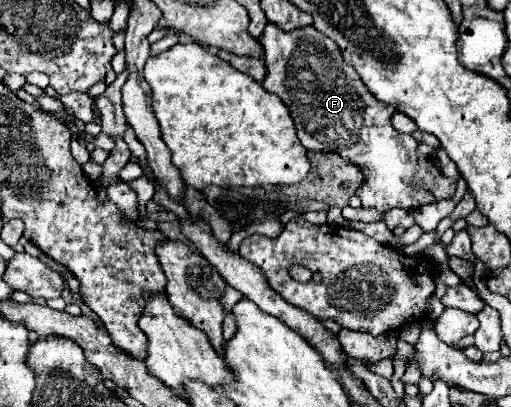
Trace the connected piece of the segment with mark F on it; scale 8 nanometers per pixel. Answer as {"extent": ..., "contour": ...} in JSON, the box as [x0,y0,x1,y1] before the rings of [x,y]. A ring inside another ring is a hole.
{"extent":[259,22,455,212],"contour":[[[267,22],[259,42],[265,48],[267,64],[263,88],[285,102],[295,120],[297,136],[307,150],[337,152],[365,172],[365,184],[357,190],[363,206],[377,208],[379,212],[391,208],[415,210],[455,194],[455,180],[445,178],[435,164],[419,156],[419,142],[413,136],[393,128],[391,114],[395,108],[379,102],[361,84],[359,74],[343,60],[331,38],[317,32],[315,26],[283,32],[273,22]]]}

